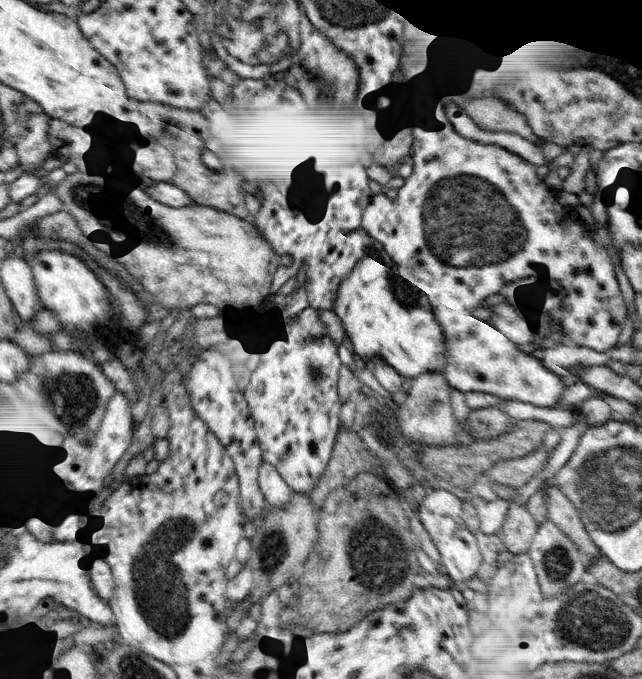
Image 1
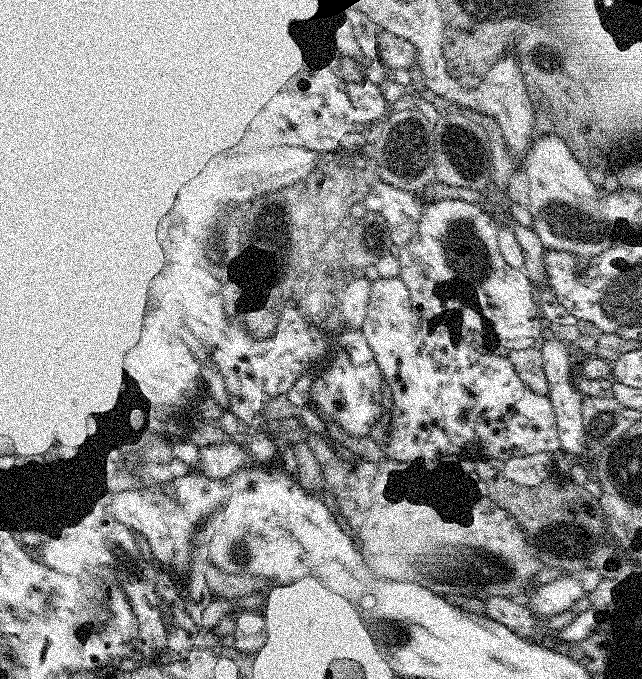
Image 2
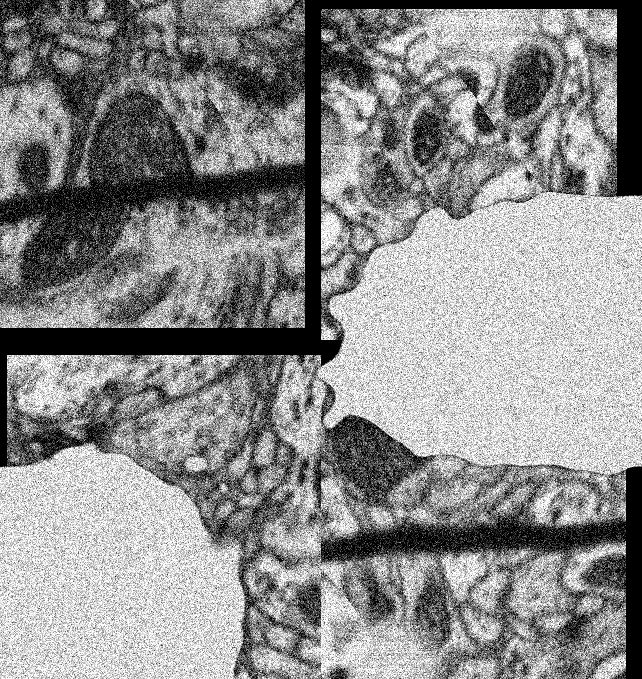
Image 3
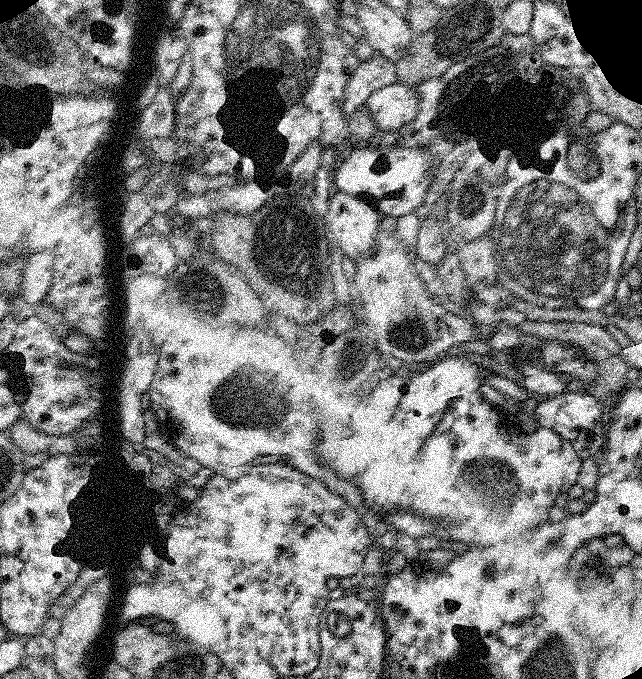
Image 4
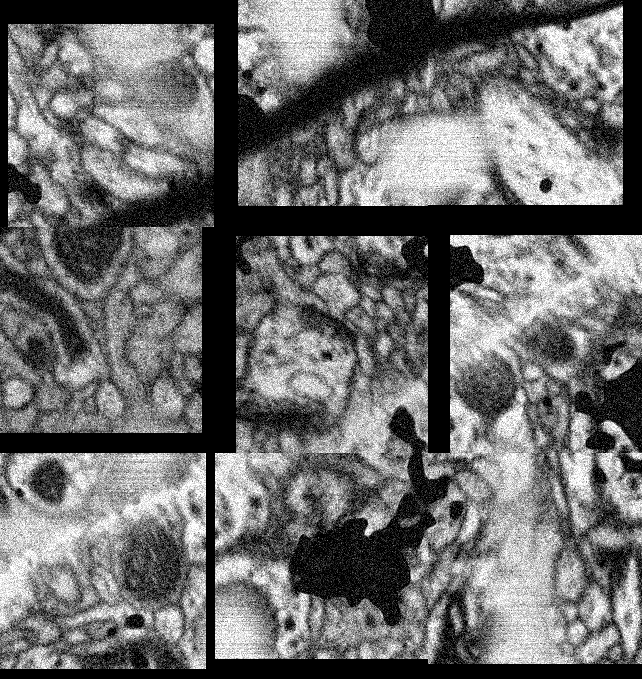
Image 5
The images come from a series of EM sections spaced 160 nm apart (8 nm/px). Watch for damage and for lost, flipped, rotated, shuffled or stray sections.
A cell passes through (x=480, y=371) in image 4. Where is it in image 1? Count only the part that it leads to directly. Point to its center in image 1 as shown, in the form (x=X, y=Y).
(x=371, y=323)

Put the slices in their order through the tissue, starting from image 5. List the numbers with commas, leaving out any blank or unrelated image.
5, 3, 2, 1, 4

